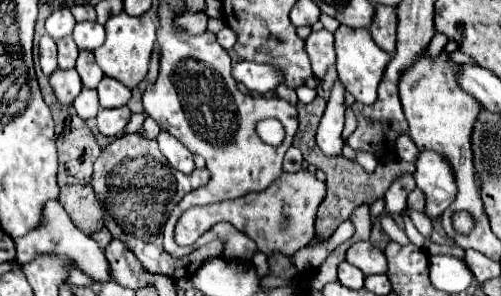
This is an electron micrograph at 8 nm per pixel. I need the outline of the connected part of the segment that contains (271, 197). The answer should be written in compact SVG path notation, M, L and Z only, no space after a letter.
M300 169L298 173L282 171L282 175L268 189L260 193L248 193L238 199L192 207L184 211L176 223L174 241L182 247L192 245L214 223L228 221L246 237L250 237L264 255L270 255L272 251L282 251L284 255L292 257L298 249L306 247L312 241L316 209L322 203L324 195L326 195L326 183L318 181L316 175L310 173L308 169Z

